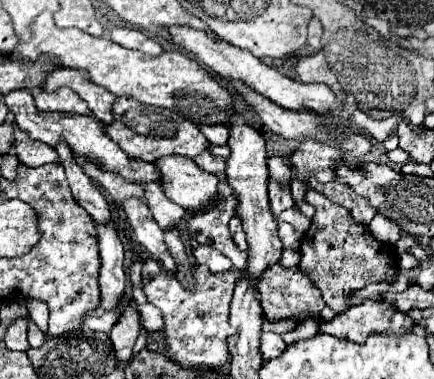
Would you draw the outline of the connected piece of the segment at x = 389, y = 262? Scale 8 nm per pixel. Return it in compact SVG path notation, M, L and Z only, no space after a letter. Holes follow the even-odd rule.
M309 189L305 201L317 209L311 227L301 239L301 261L299 269L323 293L323 301L336 313L344 313L349 307L347 295L355 289L361 289L369 283L395 283L397 277L397 253L393 245L377 241L365 225L359 225L351 219L349 211L341 205L331 203L325 195ZM305 253L305 255L303 255ZM307 261L309 265L303 265Z

